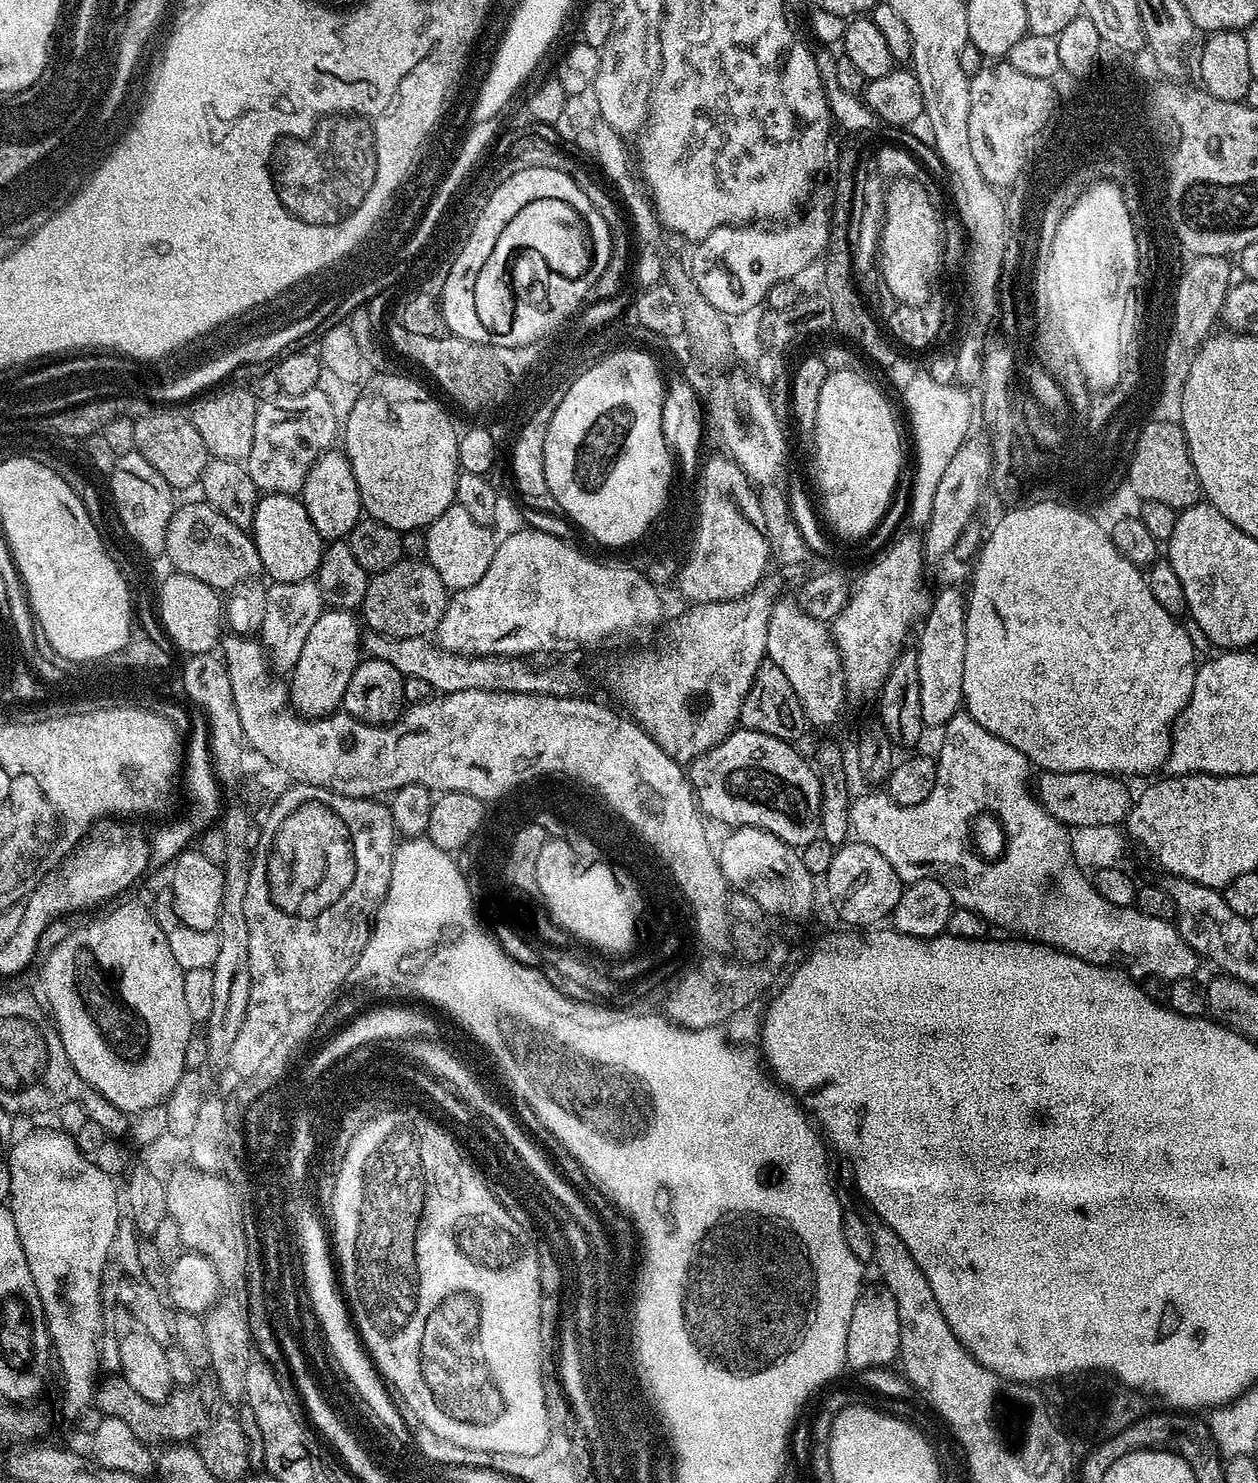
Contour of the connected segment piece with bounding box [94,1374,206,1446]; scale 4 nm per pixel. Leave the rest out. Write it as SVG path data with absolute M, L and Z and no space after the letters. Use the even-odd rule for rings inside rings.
M113 1374L99 1381L94 1397L95 1407L101 1408L101 1413L111 1414L114 1418L121 1419L130 1426L137 1438L147 1446L154 1444L164 1444L163 1446L180 1446L186 1441L192 1442L197 1439L194 1435L194 1428L200 1424L198 1420L198 1402L206 1402L203 1395L189 1390L187 1387L180 1386L169 1393L168 1397L160 1404L150 1402L130 1386L123 1376Z

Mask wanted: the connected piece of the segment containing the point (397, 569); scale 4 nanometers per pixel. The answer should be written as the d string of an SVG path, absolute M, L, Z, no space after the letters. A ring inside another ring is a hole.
M401 558L390 570L375 573L366 586L366 598L362 605L363 623L371 631L387 636L419 636L435 633L444 612L448 609L450 590L438 578L438 570L427 559Z

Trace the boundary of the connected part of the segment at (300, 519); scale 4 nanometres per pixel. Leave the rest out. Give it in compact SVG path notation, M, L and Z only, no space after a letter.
M279 494L261 495L256 501L256 513L250 532L260 555L261 569L266 576L268 572L269 581L281 584L302 582L315 577L326 544L314 522L310 522L310 514L304 508L303 499Z

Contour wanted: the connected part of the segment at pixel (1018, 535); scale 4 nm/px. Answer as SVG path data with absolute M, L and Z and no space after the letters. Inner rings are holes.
M1023 506L1005 511L1004 516L987 533L986 539L975 561L976 573L972 576L972 596L966 600L966 658L964 659L963 707L967 715L986 726L990 734L1002 738L1014 750L1018 750L1040 772L1107 772L1121 778L1144 776L1155 768L1163 769L1172 749L1172 726L1180 711L1188 704L1194 690L1194 678L1198 667L1198 655L1191 645L1186 627L1177 617L1166 614L1154 594L1150 594L1145 573L1135 564L1114 562L1114 564L1090 564L1092 556L1088 552L1088 564L1073 542L1066 539L1060 528L1052 528L1054 520L1028 520L1028 512ZM1084 608L1096 608L1096 626L1084 626Z

